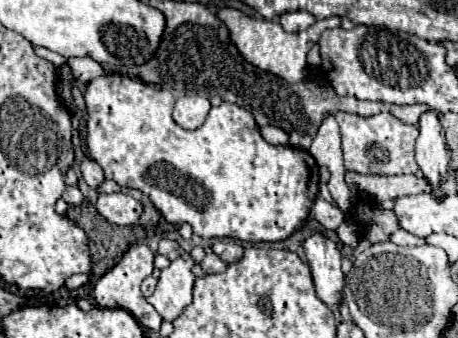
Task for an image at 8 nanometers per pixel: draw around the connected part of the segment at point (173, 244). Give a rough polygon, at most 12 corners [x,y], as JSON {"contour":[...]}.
{"contour":[[163,239],[159,253],[167,259],[177,259],[181,247],[177,241]]}

